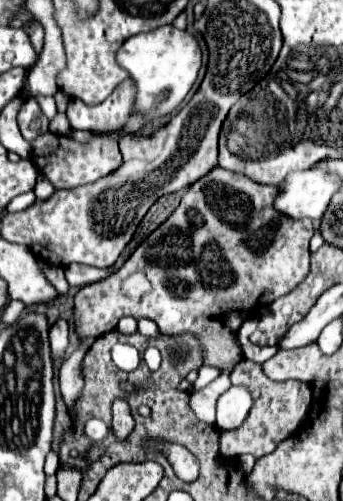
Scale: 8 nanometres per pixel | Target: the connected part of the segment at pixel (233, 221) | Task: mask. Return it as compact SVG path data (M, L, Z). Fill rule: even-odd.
M215 166L209 174L199 178L189 186L183 194L181 204L175 212L155 230L151 232L137 250L129 256L129 260L109 278L83 286L75 294L75 332L81 338L97 338L113 330L121 316L133 318L149 318L153 320L161 334L181 334L193 332L201 340L205 348L205 364L217 366L221 376L215 378L205 388L191 394L191 408L199 420L214 425L216 420L216 404L219 396L231 388L229 372L241 360L241 346L237 340L237 332L241 324L263 304L271 304L275 298L291 292L309 272L309 240L313 236L313 222L309 218L293 220L273 208L279 190L273 186L255 184L247 180L243 174L233 174L225 168ZM133 274L143 274L149 282L149 290L121 290L123 282Z

